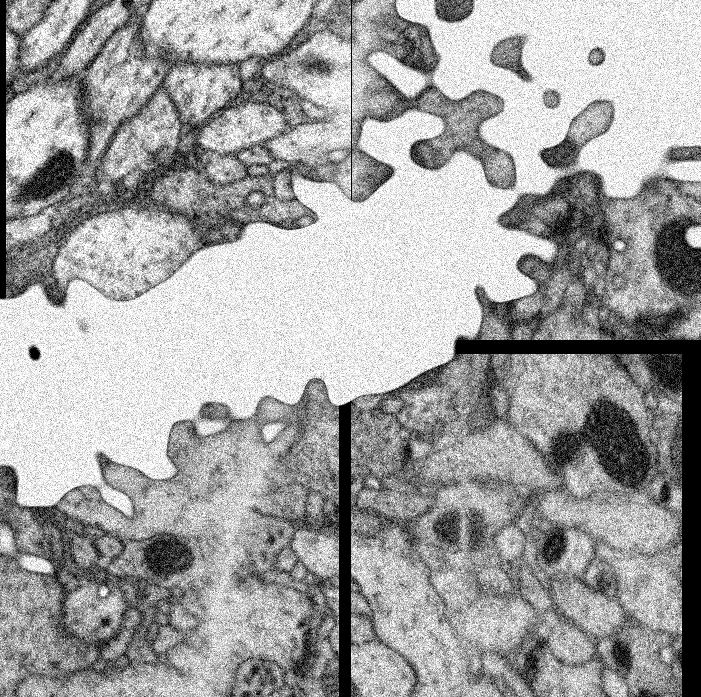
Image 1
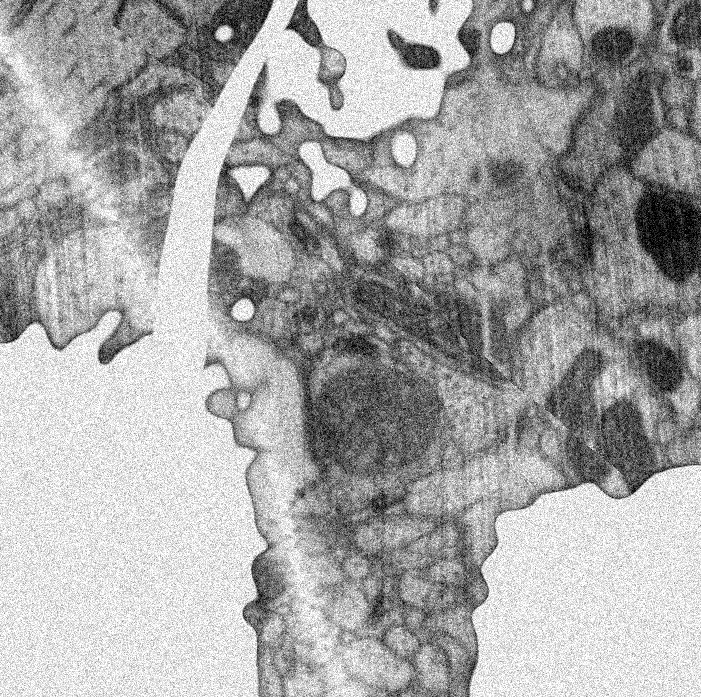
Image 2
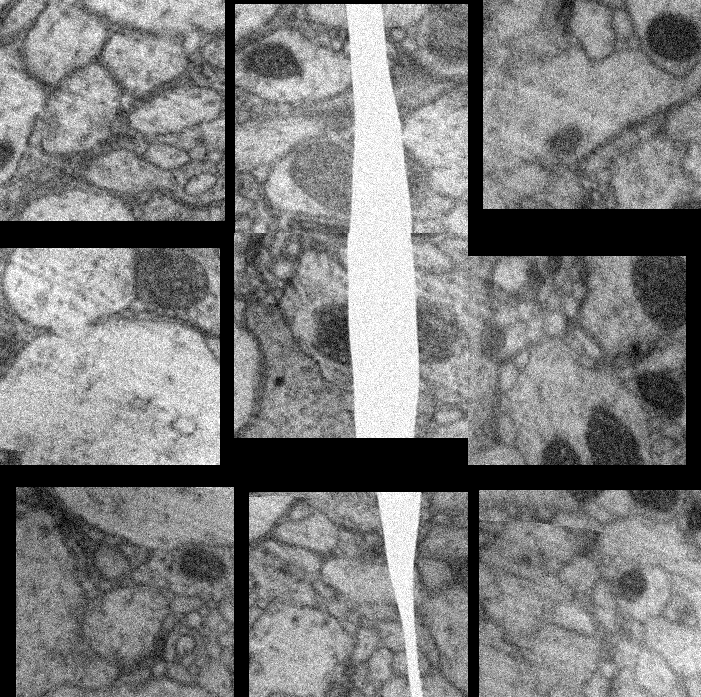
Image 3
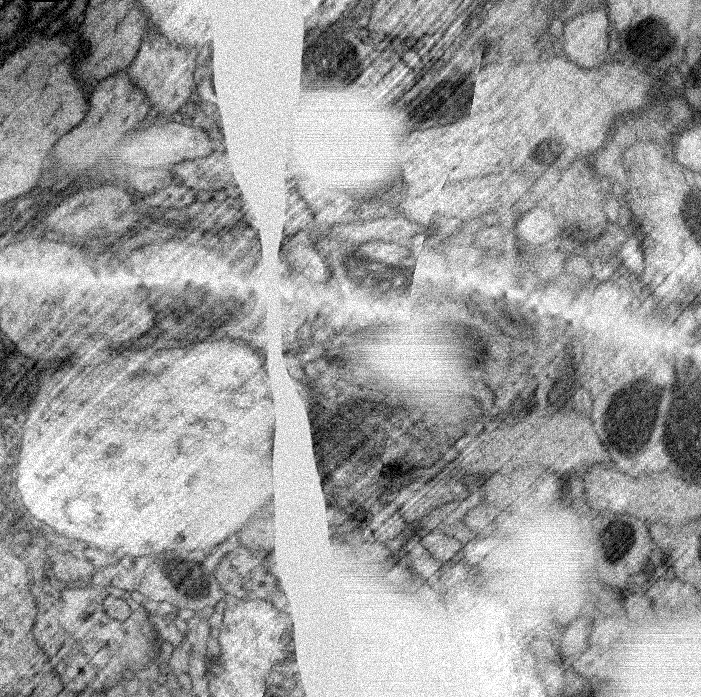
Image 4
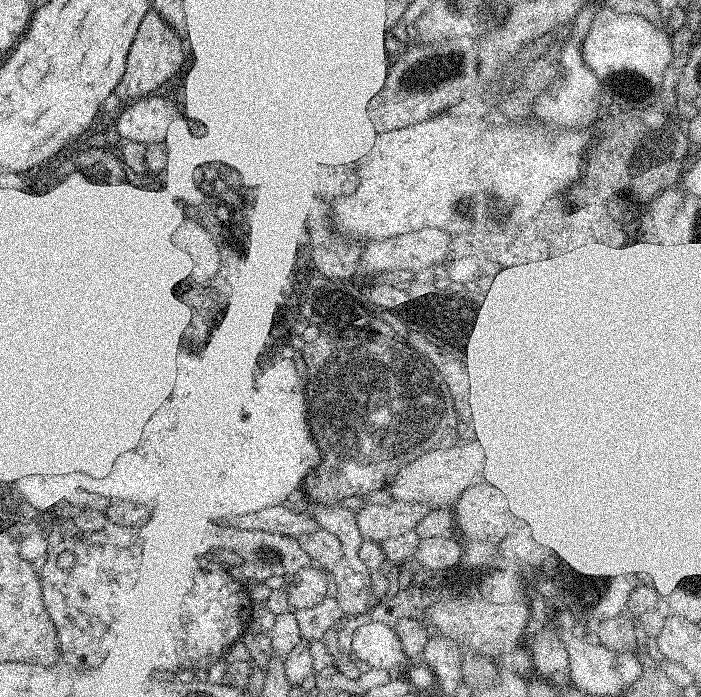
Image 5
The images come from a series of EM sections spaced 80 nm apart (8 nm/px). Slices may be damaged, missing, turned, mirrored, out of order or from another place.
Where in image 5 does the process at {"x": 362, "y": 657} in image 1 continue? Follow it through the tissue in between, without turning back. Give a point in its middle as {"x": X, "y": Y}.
{"x": 376, "y": 645}

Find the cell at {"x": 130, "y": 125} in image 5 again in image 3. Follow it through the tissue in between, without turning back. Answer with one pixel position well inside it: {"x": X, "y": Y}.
{"x": 182, "y": 108}

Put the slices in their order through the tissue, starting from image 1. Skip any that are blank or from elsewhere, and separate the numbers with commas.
1, 3, 4, 2, 5

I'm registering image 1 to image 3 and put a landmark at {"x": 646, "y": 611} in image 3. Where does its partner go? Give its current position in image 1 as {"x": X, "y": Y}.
{"x": 564, "y": 581}

